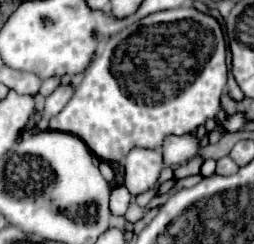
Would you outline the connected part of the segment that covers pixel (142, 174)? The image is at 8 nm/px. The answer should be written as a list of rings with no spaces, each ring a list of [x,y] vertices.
[[[134,148],[126,156],[126,188],[132,196],[138,196],[142,192],[148,192],[158,186],[160,172],[164,168],[162,162],[162,150],[146,150],[146,148]]]

